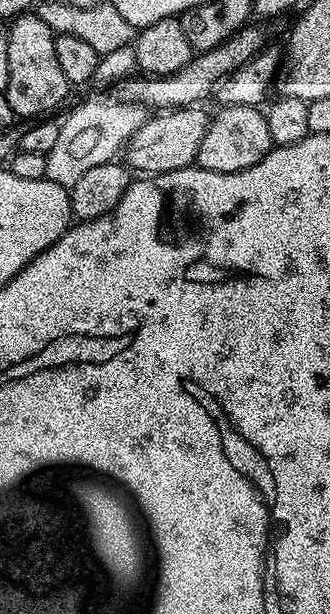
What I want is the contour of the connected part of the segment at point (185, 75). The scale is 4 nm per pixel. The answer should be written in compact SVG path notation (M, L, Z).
M247 24L242 27L241 30L237 30L236 33L224 44L220 44L216 48L211 50L204 50L195 53L190 62L184 68L174 71L172 74L165 76L130 76L121 83L122 94L120 93L121 101L123 102L137 102L140 106L147 108L153 108L158 112L166 112L171 108L181 108L184 106L196 106L205 103L205 98L208 99L213 95L215 86L226 78L232 72L236 72L239 68L256 57L259 52L264 49L264 41L262 42L262 34L254 27L254 24Z

